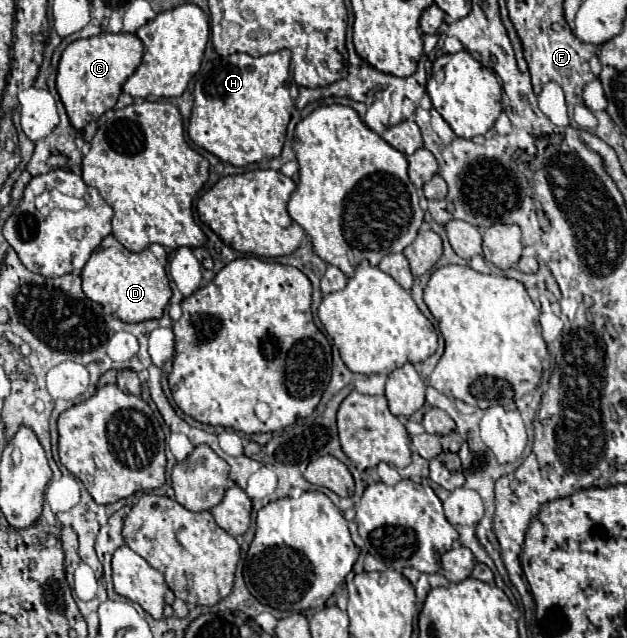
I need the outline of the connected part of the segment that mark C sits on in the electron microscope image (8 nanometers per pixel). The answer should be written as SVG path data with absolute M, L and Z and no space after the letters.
M98 34L86 40L72 42L60 58L56 90L66 108L66 114L76 130L84 130L90 122L98 120L104 112L114 108L122 94L122 84L142 62L144 46L134 34Z

